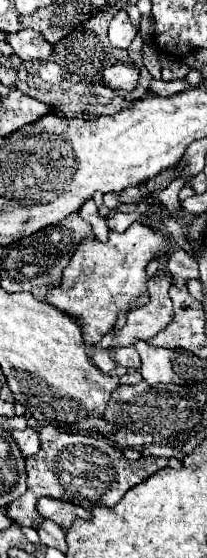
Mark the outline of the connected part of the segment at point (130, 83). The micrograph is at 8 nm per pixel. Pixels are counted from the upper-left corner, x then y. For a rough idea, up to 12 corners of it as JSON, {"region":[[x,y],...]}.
{"region":[[115,63],[103,71],[109,89],[123,95],[137,87],[139,69]]}

